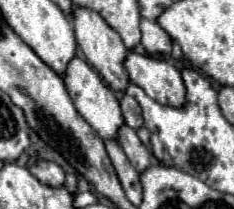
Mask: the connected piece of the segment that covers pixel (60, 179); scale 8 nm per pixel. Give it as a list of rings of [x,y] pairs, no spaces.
[[[40,159],[36,165],[30,167],[30,173],[42,181],[44,185],[50,185],[50,187],[60,187],[64,185],[64,169],[52,161],[44,161]]]

